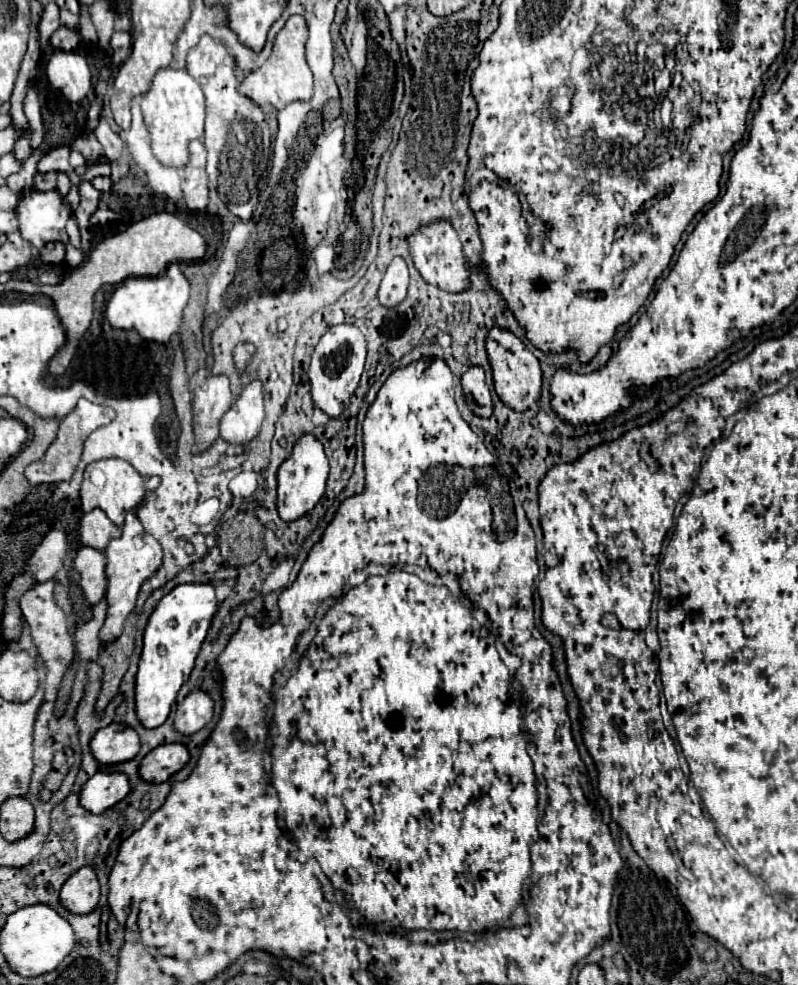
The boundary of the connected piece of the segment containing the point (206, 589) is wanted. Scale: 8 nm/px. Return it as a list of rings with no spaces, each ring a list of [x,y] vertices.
[[[179,584],[165,594],[151,612],[143,634],[143,652],[135,678],[135,712],[145,728],[157,728],[167,720],[179,688],[195,666],[195,658],[217,606],[219,602],[211,584]]]

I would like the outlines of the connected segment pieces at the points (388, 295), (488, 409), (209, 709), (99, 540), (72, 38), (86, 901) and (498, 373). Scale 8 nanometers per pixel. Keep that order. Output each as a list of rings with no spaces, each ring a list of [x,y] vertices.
[[[395,258],[383,280],[381,280],[381,288],[379,288],[379,302],[383,306],[397,306],[399,302],[403,302],[403,298],[407,296],[407,286],[409,286],[409,272],[407,272],[407,264],[403,258]]]
[[[471,366],[467,372],[463,372],[461,376],[461,384],[463,384],[463,394],[473,396],[475,400],[475,414],[481,418],[489,418],[493,412],[493,404],[491,404],[491,394],[489,394],[489,386],[485,384],[485,372],[481,366]]]
[[[195,690],[187,694],[183,702],[177,704],[173,728],[183,736],[191,736],[197,730],[201,730],[211,720],[211,716],[213,716],[213,700],[205,692]]]
[[[99,508],[83,514],[81,522],[79,522],[79,536],[81,536],[81,544],[97,548],[97,550],[105,550],[111,538],[117,538],[121,534],[121,528],[115,526],[107,514]]]
[[[59,26],[55,30],[55,34],[51,36],[51,46],[57,50],[75,50],[81,42],[81,34],[79,30],[67,28],[67,26]]]
[[[85,866],[71,874],[59,892],[59,902],[71,914],[89,914],[99,900],[99,882],[93,868]]]
[[[493,328],[487,338],[487,354],[489,354],[491,370],[493,370],[495,392],[503,400],[503,404],[517,412],[525,412],[531,406],[535,406],[541,398],[543,372],[541,372],[539,360],[525,348],[525,344],[513,332]]]

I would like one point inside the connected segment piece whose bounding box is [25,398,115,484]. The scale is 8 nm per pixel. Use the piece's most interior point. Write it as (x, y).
(62, 457)

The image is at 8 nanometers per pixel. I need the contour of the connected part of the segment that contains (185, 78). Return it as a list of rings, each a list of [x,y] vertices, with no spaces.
[[[161,68],[155,78],[153,86],[147,94],[135,96],[131,100],[139,102],[139,108],[143,110],[143,120],[151,136],[151,150],[155,158],[169,168],[181,168],[189,162],[189,142],[191,140],[203,140],[205,138],[205,120],[207,120],[207,100],[201,92],[201,86],[189,76],[185,70],[177,68]]]

